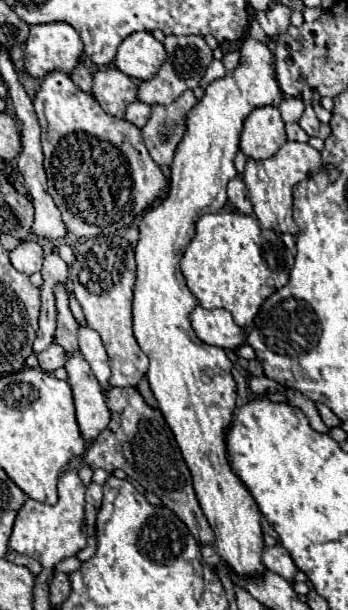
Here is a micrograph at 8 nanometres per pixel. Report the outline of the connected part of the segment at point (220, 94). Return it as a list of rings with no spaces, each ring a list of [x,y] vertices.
[[[245,37],[239,51],[239,67],[231,75],[209,83],[203,99],[187,113],[187,131],[175,149],[167,197],[139,219],[133,333],[141,351],[149,357],[147,381],[191,471],[199,505],[215,533],[215,549],[235,573],[253,575],[265,569],[261,563],[263,535],[259,507],[235,475],[225,443],[237,399],[237,385],[231,375],[233,365],[221,347],[189,337],[193,335],[189,317],[197,299],[187,289],[179,271],[179,259],[195,235],[195,221],[205,213],[221,211],[227,203],[227,183],[237,177],[233,161],[239,151],[243,121],[257,107],[277,107],[283,101],[275,79],[271,47]]]

